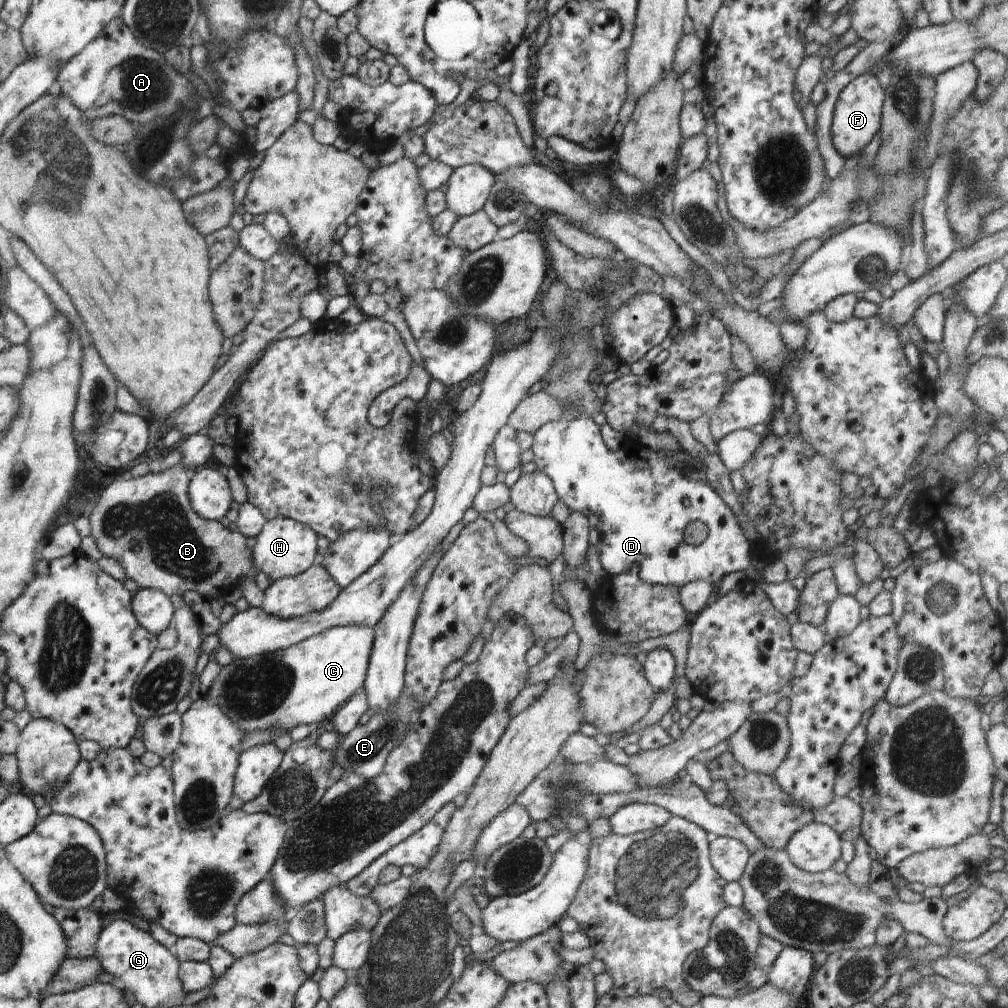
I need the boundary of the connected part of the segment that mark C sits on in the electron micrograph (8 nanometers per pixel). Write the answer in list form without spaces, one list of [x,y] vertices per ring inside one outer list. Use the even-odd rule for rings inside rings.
[[[344,625],[329,628],[320,634],[300,641],[298,644],[289,646],[287,649],[279,650],[276,653],[264,653],[263,655],[251,656],[247,659],[239,659],[236,657],[228,665],[221,667],[220,672],[212,681],[207,690],[206,696],[211,699],[216,706],[219,706],[224,715],[226,715],[243,733],[251,733],[254,731],[283,731],[284,734],[290,732],[299,724],[307,724],[308,726],[320,726],[329,722],[332,714],[340,708],[354,693],[358,693],[363,689],[363,684],[368,670],[368,663],[372,645],[374,644],[374,629],[363,627],[360,625]]]

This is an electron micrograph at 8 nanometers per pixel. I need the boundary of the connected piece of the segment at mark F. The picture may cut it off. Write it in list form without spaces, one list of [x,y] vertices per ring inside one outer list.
[[[864,73],[849,82],[838,95],[831,124],[833,145],[844,157],[861,154],[881,127],[881,110],[885,99],[885,90],[880,87],[874,74]]]

